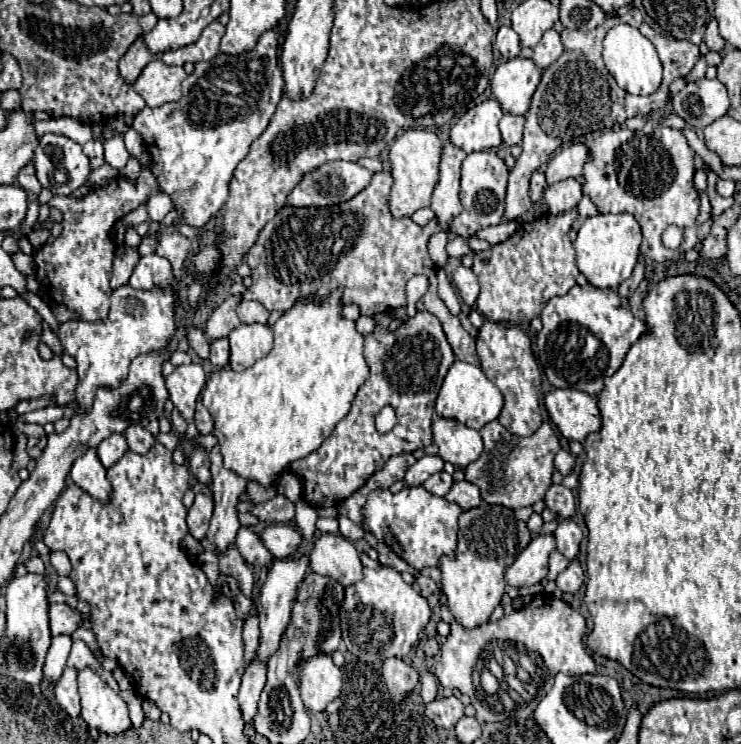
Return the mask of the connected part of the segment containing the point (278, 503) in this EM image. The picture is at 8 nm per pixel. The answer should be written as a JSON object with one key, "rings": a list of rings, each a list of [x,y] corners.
{"rings":[[[277,495],[265,503],[253,505],[251,513],[265,523],[289,523],[293,521],[295,505],[289,499],[285,499],[283,495]]]}

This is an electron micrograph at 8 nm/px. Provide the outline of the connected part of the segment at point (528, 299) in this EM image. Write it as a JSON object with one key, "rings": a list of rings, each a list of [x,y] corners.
{"rings":[[[569,209],[559,215],[541,215],[535,221],[521,225],[507,241],[473,255],[471,269],[481,285],[475,309],[485,319],[513,325],[529,323],[541,313],[551,297],[561,297],[575,285],[579,271],[575,267],[569,229],[577,215],[577,209]]]}

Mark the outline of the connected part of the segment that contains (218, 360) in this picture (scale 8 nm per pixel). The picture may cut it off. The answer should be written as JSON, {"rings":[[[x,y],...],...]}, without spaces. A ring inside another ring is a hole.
{"rings":[[[215,339],[211,341],[211,357],[209,361],[217,367],[225,367],[229,363],[229,341],[223,339]]]}

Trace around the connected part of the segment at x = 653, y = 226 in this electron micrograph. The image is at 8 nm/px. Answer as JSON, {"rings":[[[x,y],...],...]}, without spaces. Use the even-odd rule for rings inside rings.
{"rings":[[[651,113],[641,131],[635,131],[629,139],[629,131],[605,131],[591,143],[591,161],[585,165],[583,193],[593,199],[601,213],[627,211],[635,215],[643,231],[641,253],[657,263],[665,263],[675,255],[681,255],[697,243],[697,215],[699,193],[693,189],[693,157],[685,135],[661,123],[661,113]],[[667,225],[683,229],[683,243],[677,251],[663,247],[661,233]]]}

